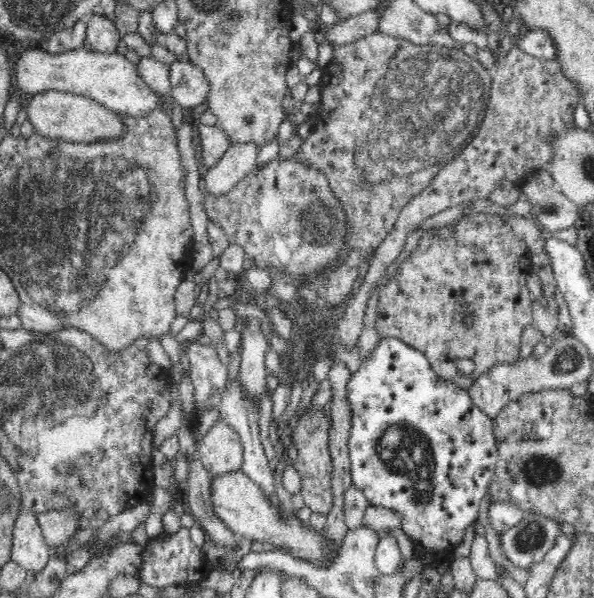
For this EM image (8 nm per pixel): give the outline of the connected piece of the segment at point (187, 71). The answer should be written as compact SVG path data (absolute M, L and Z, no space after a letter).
M174 61L169 65L172 95L178 107L193 115L193 109L206 103L211 86L203 70L191 62Z

